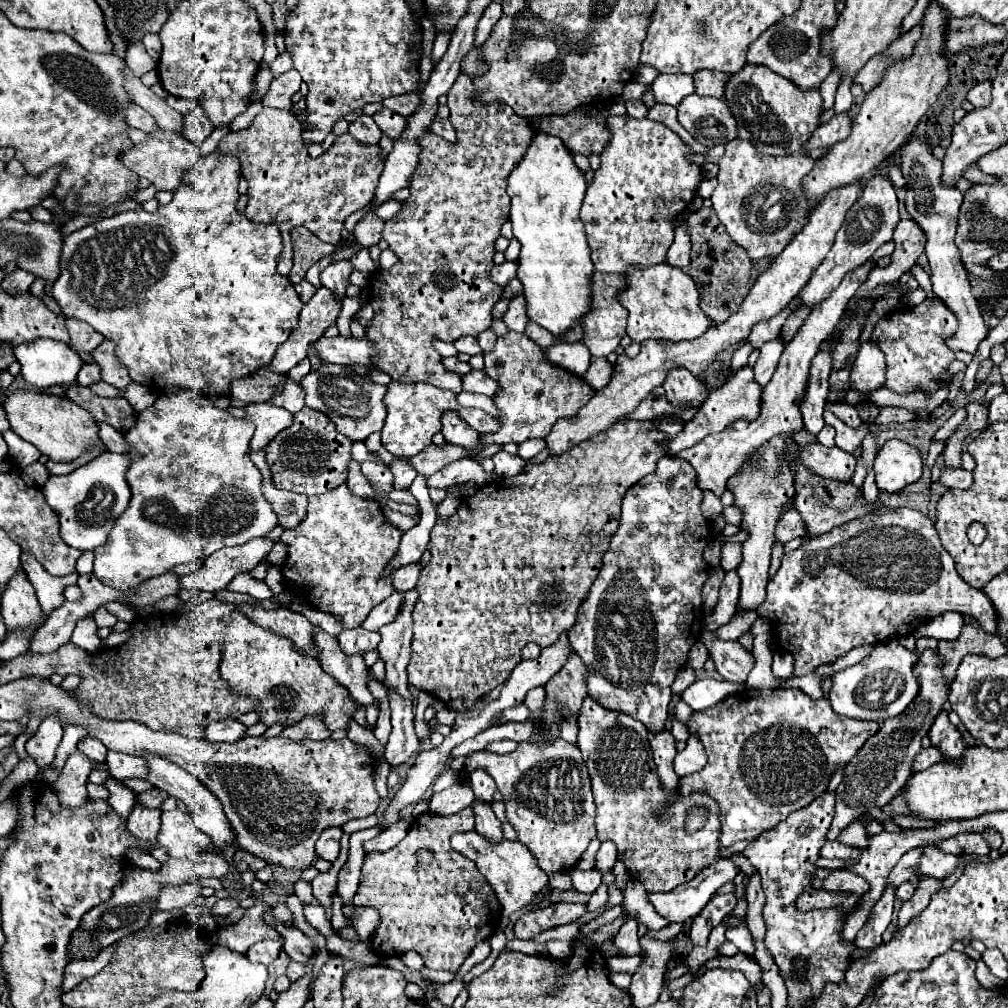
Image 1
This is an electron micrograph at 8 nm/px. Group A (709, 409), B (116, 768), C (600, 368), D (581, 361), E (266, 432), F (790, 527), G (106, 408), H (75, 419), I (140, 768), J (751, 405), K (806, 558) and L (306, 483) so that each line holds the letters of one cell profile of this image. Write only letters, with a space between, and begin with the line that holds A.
A J
B I
C
D
E
F
G
H
K
L

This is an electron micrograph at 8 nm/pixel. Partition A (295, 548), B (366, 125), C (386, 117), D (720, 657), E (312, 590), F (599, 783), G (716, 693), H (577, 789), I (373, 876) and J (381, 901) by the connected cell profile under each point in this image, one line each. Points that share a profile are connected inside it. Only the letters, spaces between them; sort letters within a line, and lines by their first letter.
A E
B
C
D
F
G
H
I J

